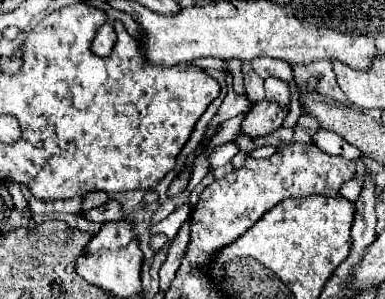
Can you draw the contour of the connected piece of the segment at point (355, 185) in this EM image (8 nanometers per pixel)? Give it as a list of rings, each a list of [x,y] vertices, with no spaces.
[[[351,178],[351,180],[347,180],[347,184],[343,184],[343,188],[339,190],[339,196],[347,198],[349,202],[355,202],[355,200],[357,200],[357,196],[359,196],[361,186],[363,186],[363,182],[361,182],[361,180]]]

